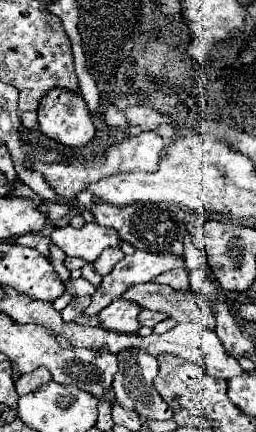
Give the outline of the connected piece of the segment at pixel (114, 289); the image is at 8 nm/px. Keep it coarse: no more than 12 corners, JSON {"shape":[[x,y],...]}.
{"shape":[[136,250],[92,294],[98,314],[128,286],[184,268],[184,256]]}

